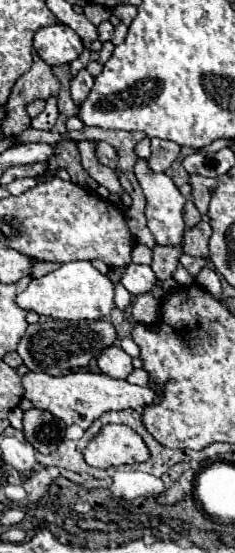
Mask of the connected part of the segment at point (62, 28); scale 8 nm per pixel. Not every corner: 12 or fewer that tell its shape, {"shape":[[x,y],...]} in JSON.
{"shape":[[61,23],[33,37],[37,55],[51,67],[83,51],[79,35]]}

